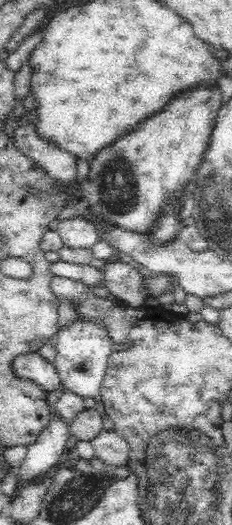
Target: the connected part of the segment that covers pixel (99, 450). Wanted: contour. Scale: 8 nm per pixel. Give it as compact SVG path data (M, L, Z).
M102 430L96 438L91 440L94 454L97 459L103 463L112 464L114 466L126 465L128 460L128 452L130 447L128 443L113 430Z

